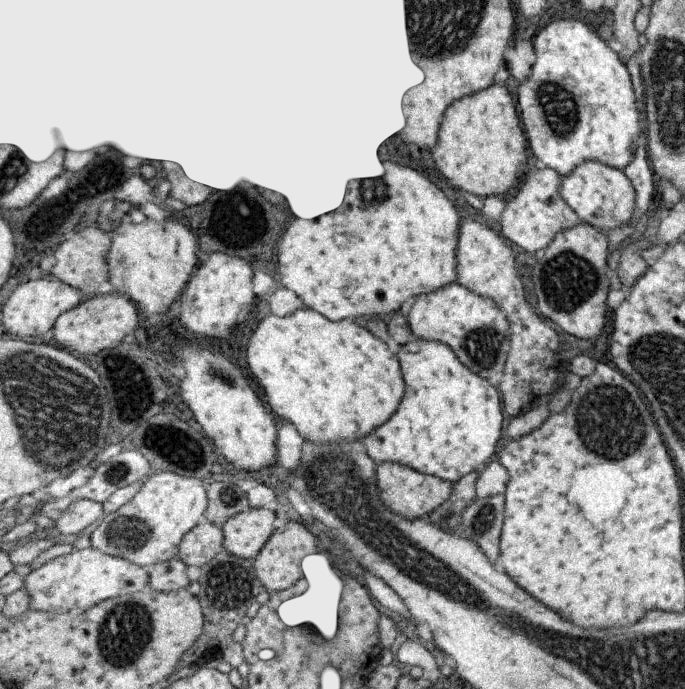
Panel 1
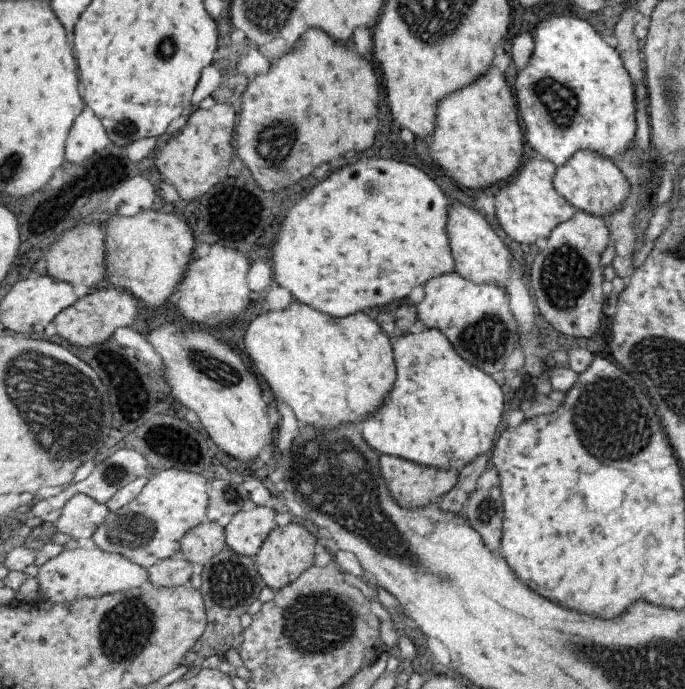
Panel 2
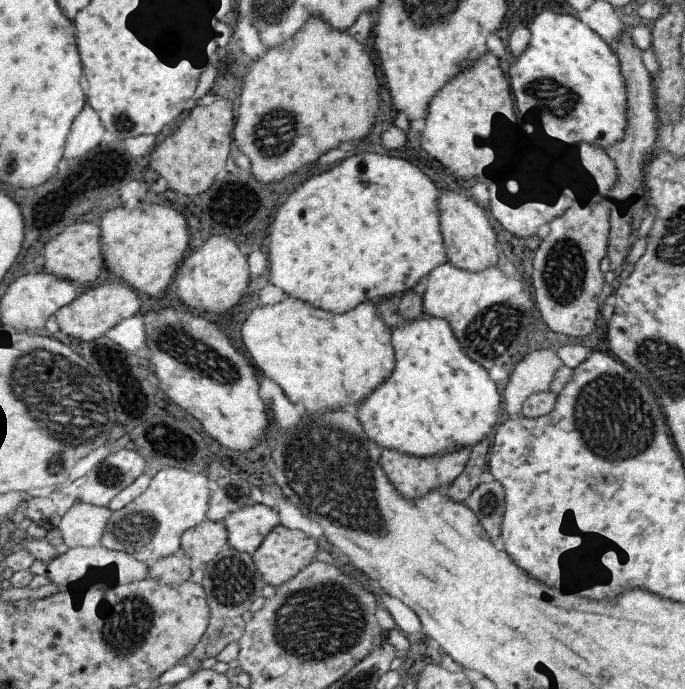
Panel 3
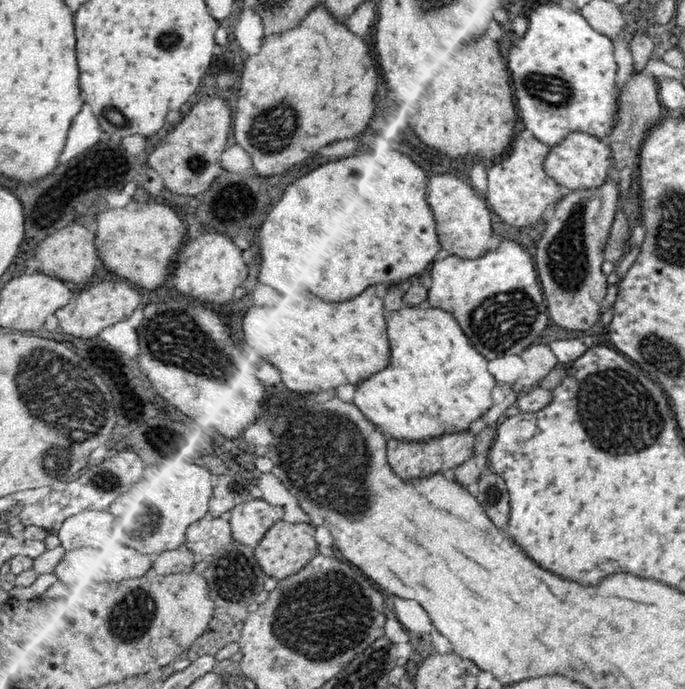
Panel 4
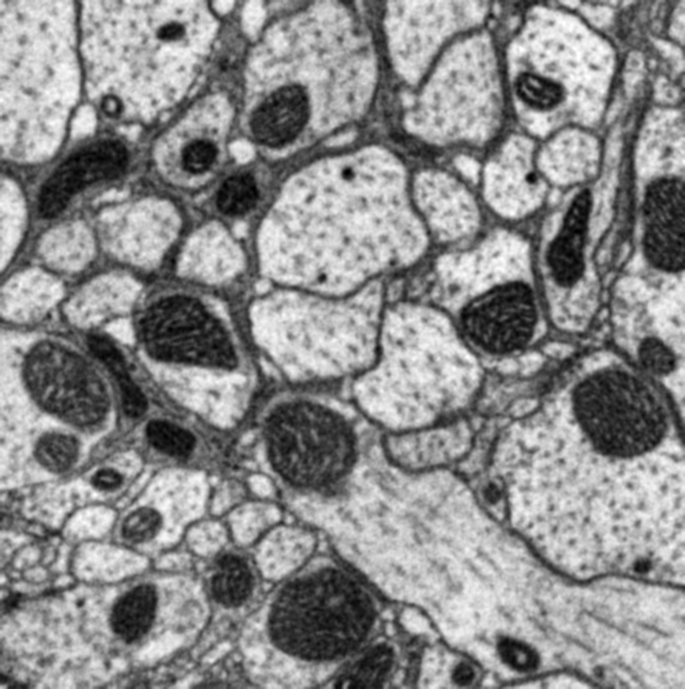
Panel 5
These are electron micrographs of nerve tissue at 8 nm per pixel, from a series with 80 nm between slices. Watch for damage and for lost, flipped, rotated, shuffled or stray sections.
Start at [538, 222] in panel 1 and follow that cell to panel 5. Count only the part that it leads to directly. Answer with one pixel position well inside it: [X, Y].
[514, 188]

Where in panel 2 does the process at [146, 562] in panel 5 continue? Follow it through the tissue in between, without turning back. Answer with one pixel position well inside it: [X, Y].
[77, 574]

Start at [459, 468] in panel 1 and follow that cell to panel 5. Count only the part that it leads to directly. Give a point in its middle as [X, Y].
[427, 375]

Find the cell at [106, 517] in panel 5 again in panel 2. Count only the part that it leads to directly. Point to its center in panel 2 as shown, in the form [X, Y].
[82, 516]

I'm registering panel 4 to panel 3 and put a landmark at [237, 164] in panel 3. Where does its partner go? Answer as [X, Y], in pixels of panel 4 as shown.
[235, 168]

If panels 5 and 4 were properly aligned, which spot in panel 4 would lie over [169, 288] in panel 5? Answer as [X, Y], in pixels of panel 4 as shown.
[167, 292]

